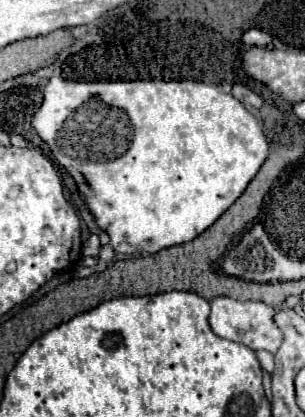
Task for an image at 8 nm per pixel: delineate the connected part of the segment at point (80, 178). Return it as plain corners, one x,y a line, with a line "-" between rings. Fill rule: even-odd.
50,77
44,89
42,107
36,111
32,125
42,137
42,141
50,147
54,157
66,171
74,177
80,193
84,195
92,215
100,229
110,235
110,247
118,253
158,253
160,249
174,247
178,243
188,243
200,233
204,233
216,219
220,219
228,207
246,191
248,183
256,177
258,169
266,161
270,153
268,139
262,131
262,125
256,117
231,94
231,85
206,85
200,81
100,81
100,83
84,83
84,81
68,81
62,77

